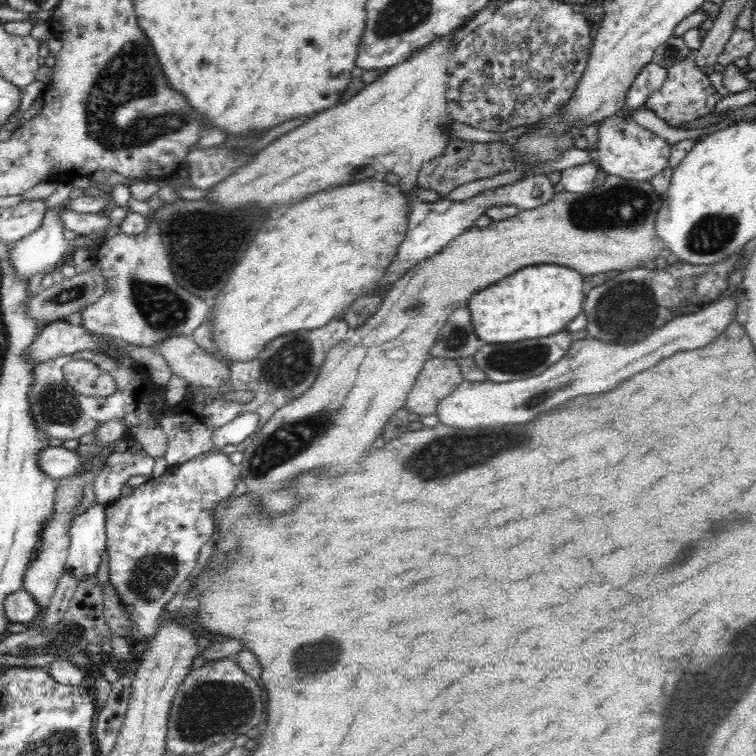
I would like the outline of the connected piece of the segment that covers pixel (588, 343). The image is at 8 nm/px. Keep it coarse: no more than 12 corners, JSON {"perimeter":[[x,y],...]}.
{"perimeter":[[729,296],[632,344],[586,336],[538,376],[464,379],[432,413],[458,429],[524,424],[676,352],[734,319]]}

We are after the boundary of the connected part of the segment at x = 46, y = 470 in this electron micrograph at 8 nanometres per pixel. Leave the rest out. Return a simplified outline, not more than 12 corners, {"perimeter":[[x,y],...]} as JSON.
{"perimeter":[[48,446],[37,453],[40,471],[54,481],[74,474],[82,457]]}

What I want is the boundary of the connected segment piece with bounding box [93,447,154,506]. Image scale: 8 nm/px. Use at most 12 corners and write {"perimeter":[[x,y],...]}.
{"perimeter":[[118,450],[93,482],[95,503],[114,504],[133,476],[149,476],[154,459]]}

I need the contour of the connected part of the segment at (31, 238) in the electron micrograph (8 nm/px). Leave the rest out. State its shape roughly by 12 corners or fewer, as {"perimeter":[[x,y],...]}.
{"perimeter":[[48,210],[38,229],[7,251],[12,273],[28,281],[68,259],[59,218]]}

